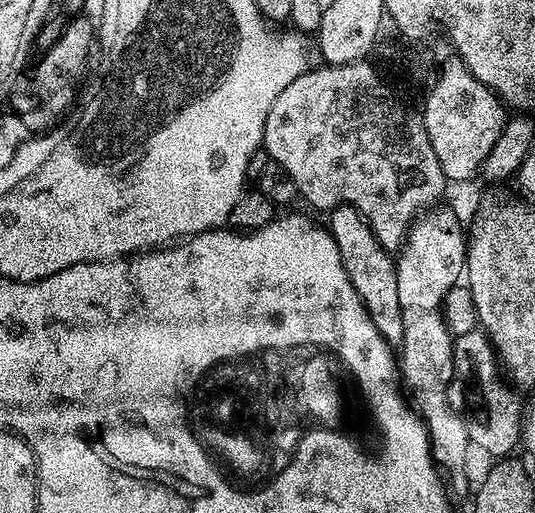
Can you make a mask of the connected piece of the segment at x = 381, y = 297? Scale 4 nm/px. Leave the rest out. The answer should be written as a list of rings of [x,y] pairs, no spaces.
[[[345,203],[341,207],[333,207],[327,212],[326,230],[334,237],[334,245],[338,245],[338,253],[342,257],[342,265],[350,277],[350,285],[358,293],[362,305],[373,325],[382,333],[382,337],[393,345],[404,339],[402,333],[402,309],[398,309],[398,273],[396,260],[374,237],[370,225],[358,213],[356,207]]]

